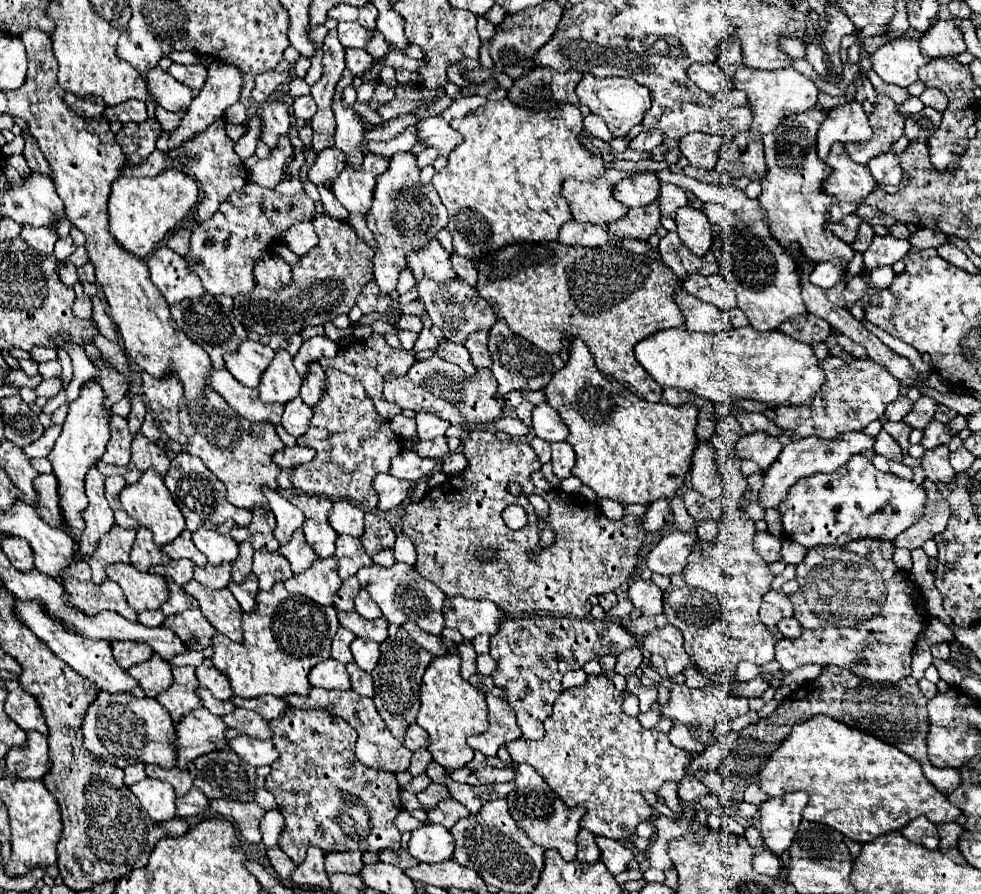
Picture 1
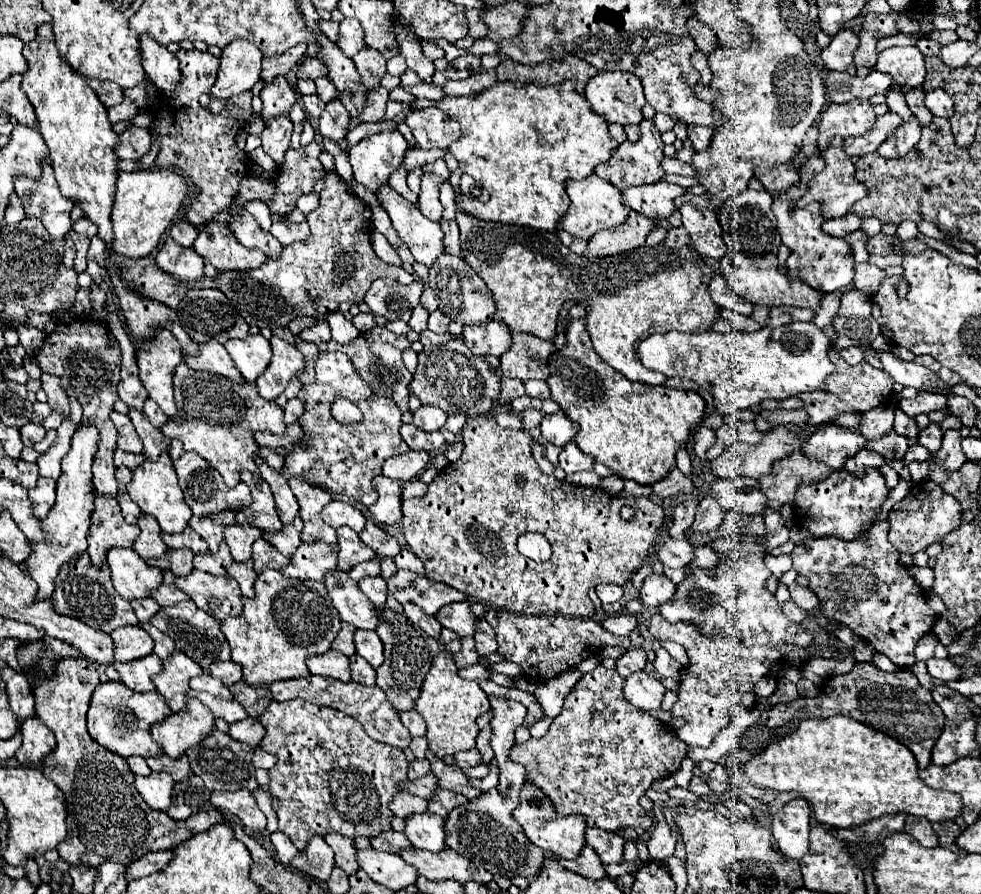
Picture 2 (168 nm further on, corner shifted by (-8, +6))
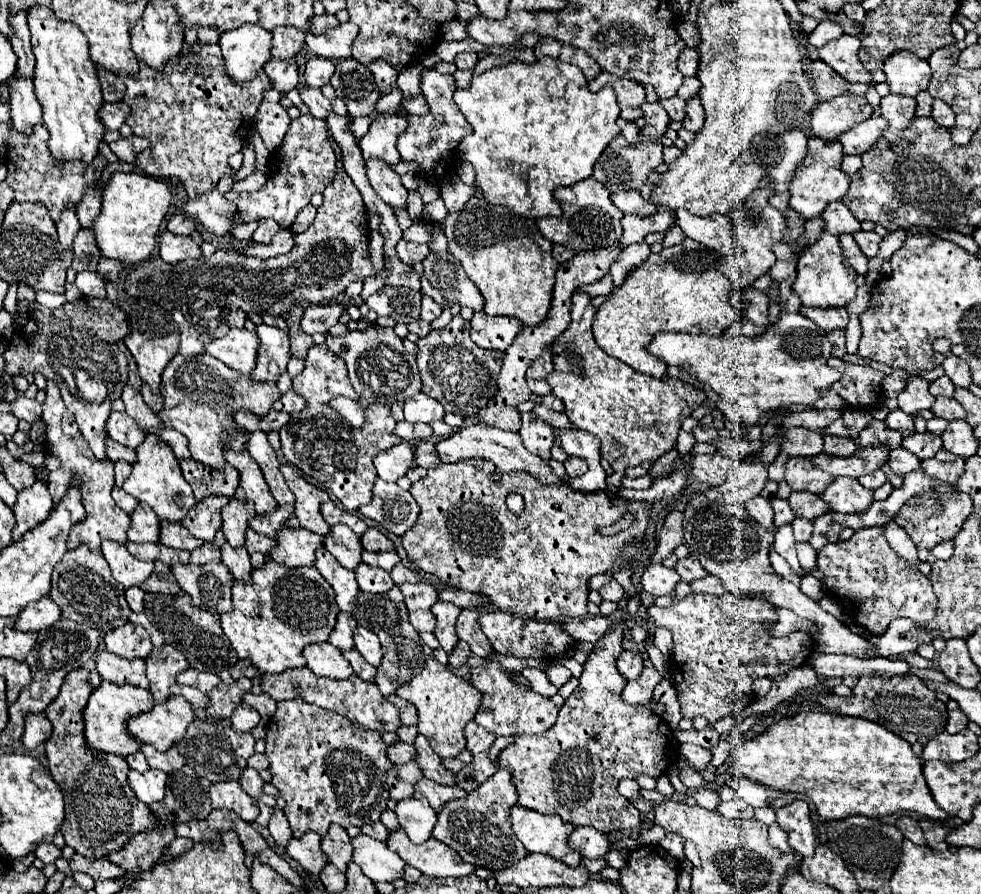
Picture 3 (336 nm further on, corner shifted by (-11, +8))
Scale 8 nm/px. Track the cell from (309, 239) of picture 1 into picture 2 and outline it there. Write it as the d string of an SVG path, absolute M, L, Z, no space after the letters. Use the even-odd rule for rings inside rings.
M274 221L270 227L270 233L286 247L288 243L294 241L304 241L310 233L308 223L290 223L290 221Z

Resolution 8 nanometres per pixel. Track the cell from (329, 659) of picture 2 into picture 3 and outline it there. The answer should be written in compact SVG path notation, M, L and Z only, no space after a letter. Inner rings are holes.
M315 643L315 645L309 645L309 647L305 647L303 655L307 659L307 667L315 675L319 675L319 677L349 679L353 675L351 663L331 643Z

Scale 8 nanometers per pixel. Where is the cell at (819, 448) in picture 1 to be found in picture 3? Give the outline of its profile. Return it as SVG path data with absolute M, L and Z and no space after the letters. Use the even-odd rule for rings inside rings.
M825 433L823 441L825 441L823 451L833 455L833 457L851 457L857 451L857 443L853 439L849 439L849 437L837 437L837 435Z

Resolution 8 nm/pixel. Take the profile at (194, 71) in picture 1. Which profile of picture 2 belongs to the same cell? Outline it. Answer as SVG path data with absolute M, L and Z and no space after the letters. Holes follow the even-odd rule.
M180 49L176 57L180 61L182 81L178 81L177 93L173 91L169 95L176 99L166 99L166 101L174 107L178 115L164 115L164 107L162 109L154 107L154 101L148 99L147 86L150 79L147 75L141 84L132 89L124 89L124 95L128 99L134 99L140 113L150 113L154 115L154 119L160 117L160 129L156 123L148 127L150 135L154 139L160 139L156 167L178 169L192 179L192 183L200 191L198 191L198 197L190 203L186 217L192 225L204 225L210 221L214 213L218 213L218 209L226 209L232 205L232 195L240 189L240 181L248 175L248 155L236 147L236 135L248 125L248 119L254 113L252 91L248 91L246 95L240 95L238 103L226 101L226 107L218 115L212 115L206 109L202 109L202 105L198 103L198 97L212 89L216 81L216 71L218 71L218 57L214 57L208 51L196 51L196 49L192 51ZM234 105L238 105L236 111L234 111Z

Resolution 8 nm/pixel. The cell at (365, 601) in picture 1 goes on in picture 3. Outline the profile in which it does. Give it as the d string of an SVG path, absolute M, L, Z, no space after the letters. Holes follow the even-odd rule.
M361 563L357 569L355 569L355 575L357 575L357 583L359 583L359 589L365 591L365 593L387 593L391 587L393 587L393 579L387 571L383 569L377 569L377 567L369 567L365 563Z

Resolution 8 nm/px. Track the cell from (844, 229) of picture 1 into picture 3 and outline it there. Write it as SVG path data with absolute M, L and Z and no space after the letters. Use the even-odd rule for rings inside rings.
M837 201L837 203L829 203L829 207L823 211L823 221L825 221L825 229L831 235L841 235L841 233L857 233L861 231L859 219L853 217L853 213L845 207L845 203Z

